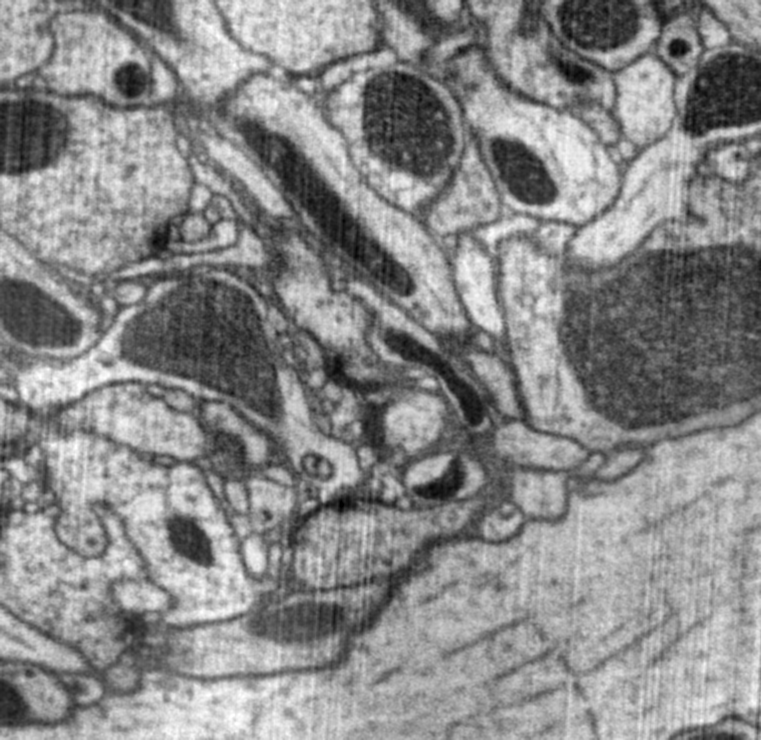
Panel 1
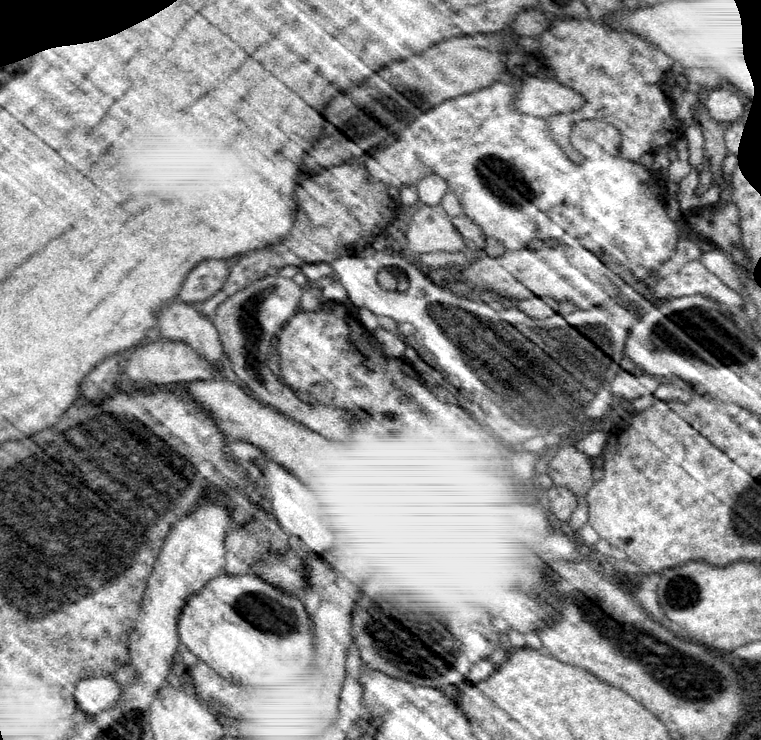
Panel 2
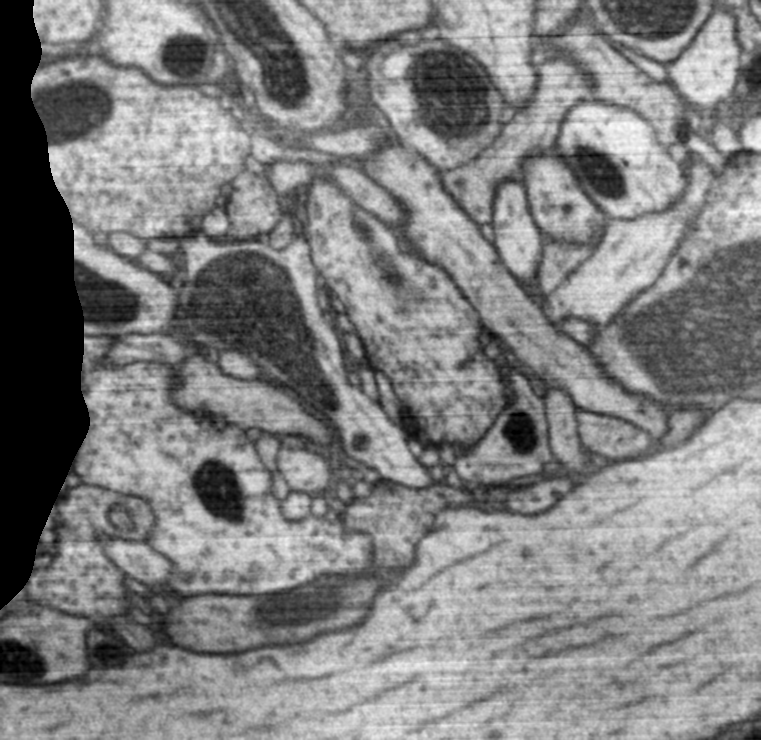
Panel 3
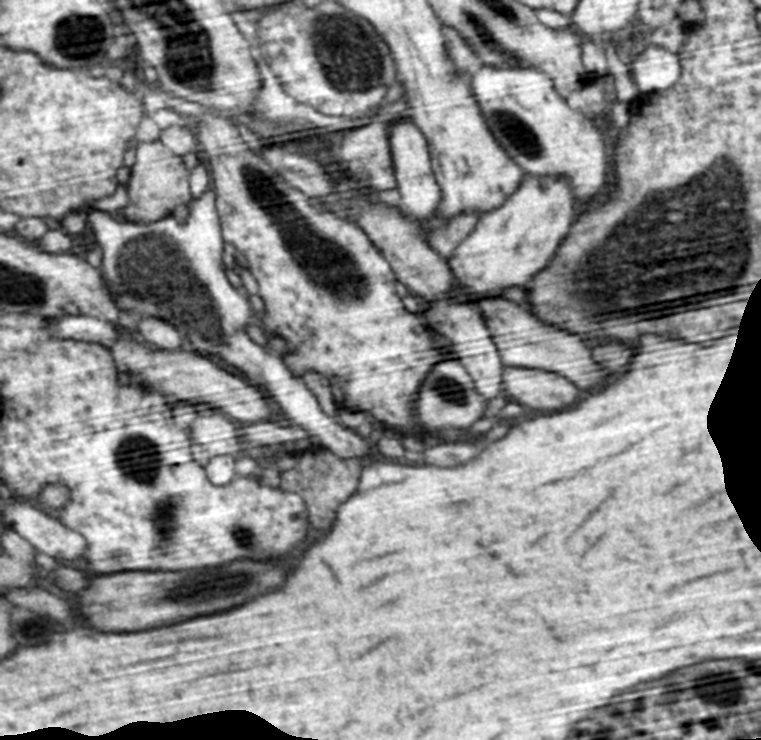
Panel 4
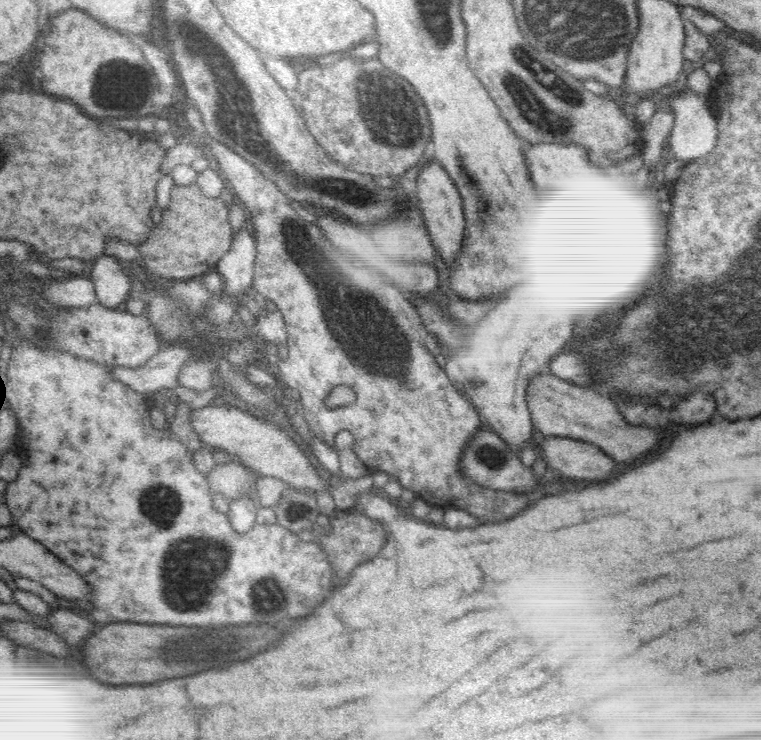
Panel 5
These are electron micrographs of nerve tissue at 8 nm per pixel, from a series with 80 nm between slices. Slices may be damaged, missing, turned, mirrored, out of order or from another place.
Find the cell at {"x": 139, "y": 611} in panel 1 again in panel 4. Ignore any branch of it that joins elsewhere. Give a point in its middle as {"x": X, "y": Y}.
{"x": 48, "y": 536}

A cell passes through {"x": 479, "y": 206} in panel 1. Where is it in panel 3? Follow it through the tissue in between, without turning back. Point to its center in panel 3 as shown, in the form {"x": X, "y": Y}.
{"x": 535, "y": 129}

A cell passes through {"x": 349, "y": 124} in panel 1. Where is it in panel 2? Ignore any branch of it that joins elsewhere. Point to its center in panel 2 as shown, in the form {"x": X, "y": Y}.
{"x": 409, "y": 623}

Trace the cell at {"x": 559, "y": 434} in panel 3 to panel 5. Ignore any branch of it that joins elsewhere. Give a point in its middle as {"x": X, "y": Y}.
{"x": 514, "y": 342}

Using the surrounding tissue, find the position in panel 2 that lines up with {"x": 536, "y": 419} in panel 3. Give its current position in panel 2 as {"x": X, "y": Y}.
{"x": 235, "y": 355}

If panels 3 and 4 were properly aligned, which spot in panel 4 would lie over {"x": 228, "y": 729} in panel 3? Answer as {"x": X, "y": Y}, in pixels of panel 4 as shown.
{"x": 171, "y": 704}

